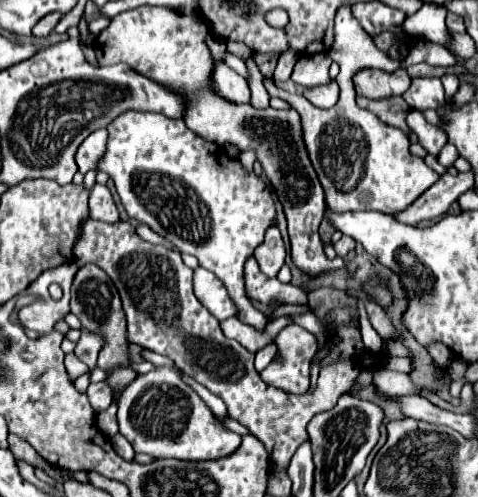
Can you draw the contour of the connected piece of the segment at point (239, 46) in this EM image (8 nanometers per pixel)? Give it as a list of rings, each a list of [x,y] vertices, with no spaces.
[[[227,42],[227,50],[241,59],[246,59],[252,54],[251,49],[241,42]]]

